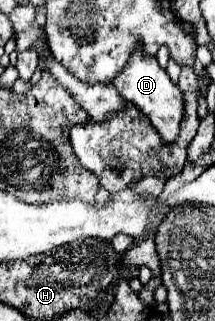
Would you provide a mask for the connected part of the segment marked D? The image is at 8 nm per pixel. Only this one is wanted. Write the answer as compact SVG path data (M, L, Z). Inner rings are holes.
M137 48L133 52L129 64L121 72L121 76L117 76L113 80L113 84L115 84L117 92L121 92L121 96L125 96L125 100L131 100L141 110L141 114L145 118L149 118L149 122L159 132L159 136L163 138L165 144L175 144L179 130L181 130L181 122L185 118L185 100L183 100L179 86L169 80L167 72L163 68L159 68L155 58L145 58L141 54L141 50Z

